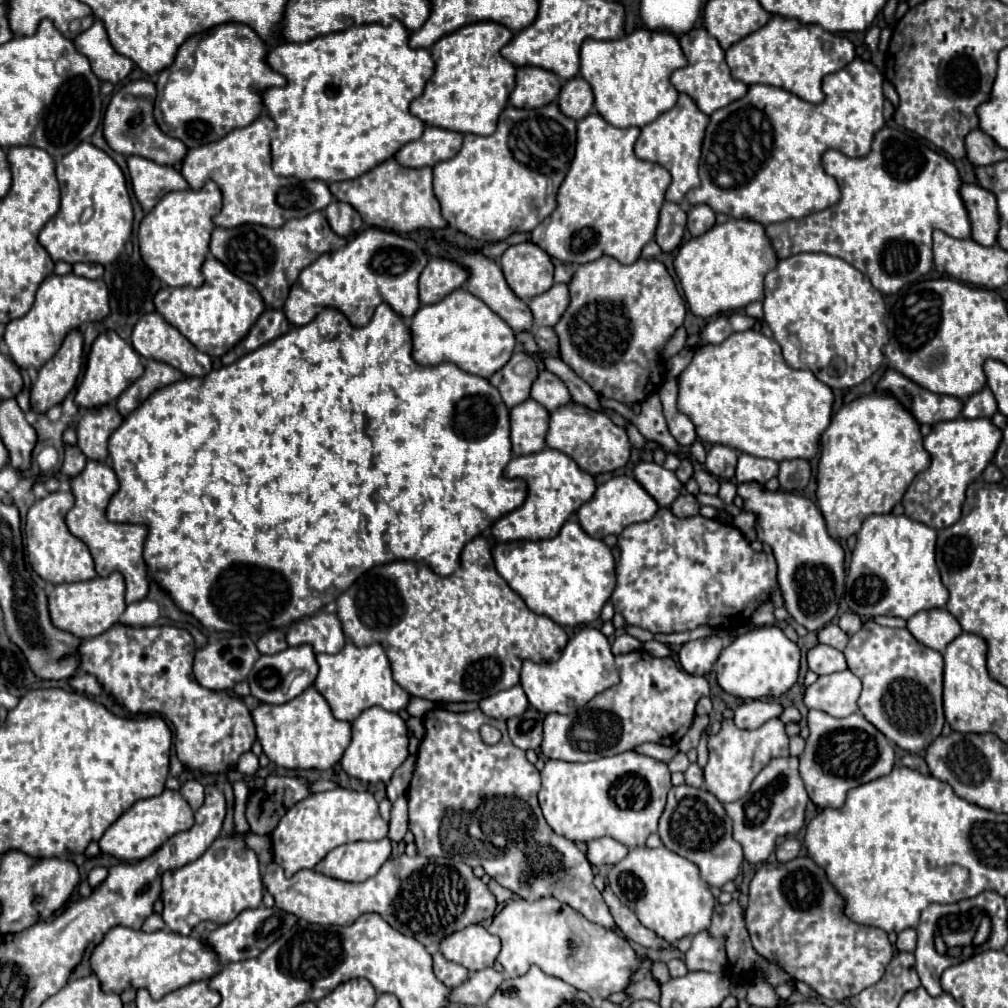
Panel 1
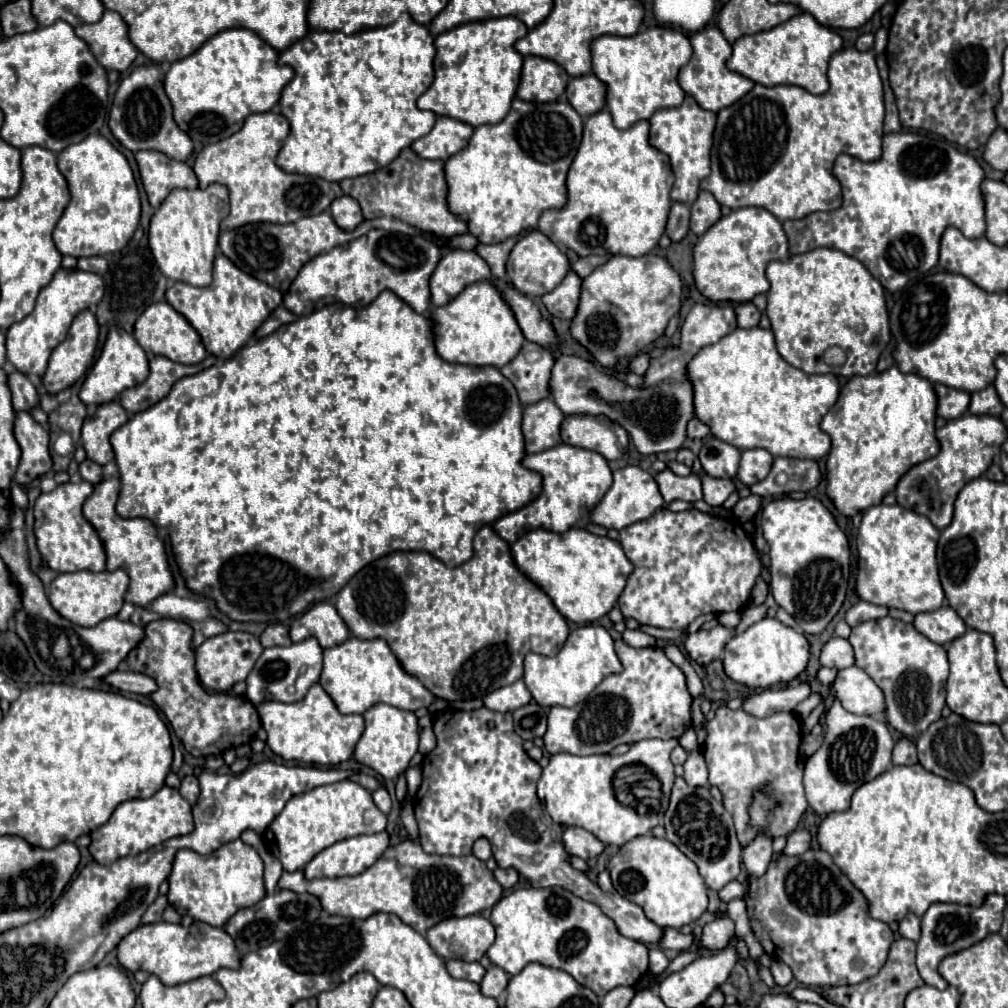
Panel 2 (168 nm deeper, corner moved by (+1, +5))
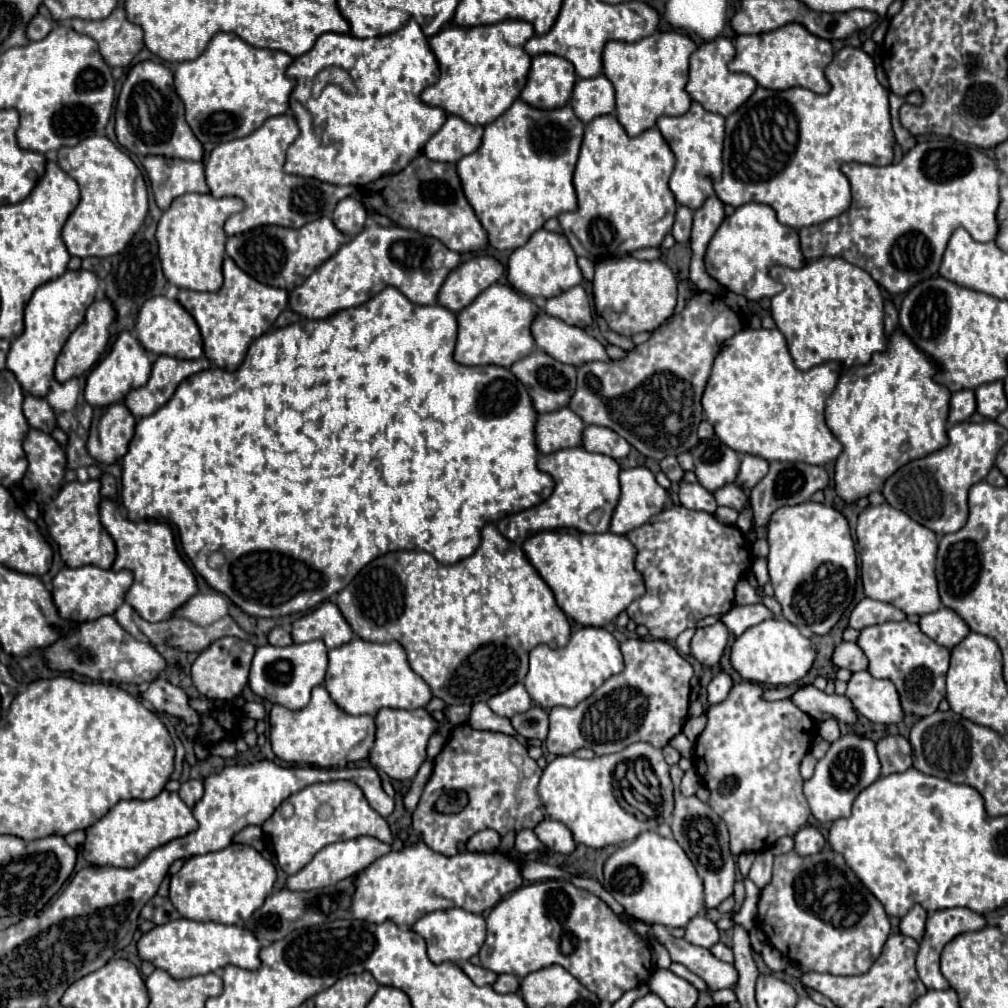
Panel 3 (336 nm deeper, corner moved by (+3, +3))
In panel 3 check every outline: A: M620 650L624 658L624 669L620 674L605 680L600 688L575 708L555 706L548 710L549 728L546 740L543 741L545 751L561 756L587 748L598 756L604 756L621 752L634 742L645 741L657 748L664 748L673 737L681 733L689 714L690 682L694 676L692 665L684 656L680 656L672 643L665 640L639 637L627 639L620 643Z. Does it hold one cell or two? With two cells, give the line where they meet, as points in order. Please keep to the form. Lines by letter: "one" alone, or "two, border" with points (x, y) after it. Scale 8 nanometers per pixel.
A: one

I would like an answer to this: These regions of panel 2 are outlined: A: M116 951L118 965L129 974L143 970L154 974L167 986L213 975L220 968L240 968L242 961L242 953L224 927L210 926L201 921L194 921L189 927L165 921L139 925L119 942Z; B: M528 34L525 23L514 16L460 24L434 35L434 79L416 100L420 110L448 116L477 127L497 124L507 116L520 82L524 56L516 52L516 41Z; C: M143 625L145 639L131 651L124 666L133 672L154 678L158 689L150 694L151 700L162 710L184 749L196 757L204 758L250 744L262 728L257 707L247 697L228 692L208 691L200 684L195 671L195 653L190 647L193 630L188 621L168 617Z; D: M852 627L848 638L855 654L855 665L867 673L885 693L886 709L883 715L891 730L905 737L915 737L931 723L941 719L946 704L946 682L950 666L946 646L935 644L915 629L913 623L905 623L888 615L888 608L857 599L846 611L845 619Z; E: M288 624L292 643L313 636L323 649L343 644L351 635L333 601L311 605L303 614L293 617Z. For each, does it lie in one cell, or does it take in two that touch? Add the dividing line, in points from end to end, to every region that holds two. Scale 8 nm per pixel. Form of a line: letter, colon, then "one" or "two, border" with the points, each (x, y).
A: one
B: one
C: one
D: two, border (888, 615), (882, 618), (865, 620), (852, 627)
E: one

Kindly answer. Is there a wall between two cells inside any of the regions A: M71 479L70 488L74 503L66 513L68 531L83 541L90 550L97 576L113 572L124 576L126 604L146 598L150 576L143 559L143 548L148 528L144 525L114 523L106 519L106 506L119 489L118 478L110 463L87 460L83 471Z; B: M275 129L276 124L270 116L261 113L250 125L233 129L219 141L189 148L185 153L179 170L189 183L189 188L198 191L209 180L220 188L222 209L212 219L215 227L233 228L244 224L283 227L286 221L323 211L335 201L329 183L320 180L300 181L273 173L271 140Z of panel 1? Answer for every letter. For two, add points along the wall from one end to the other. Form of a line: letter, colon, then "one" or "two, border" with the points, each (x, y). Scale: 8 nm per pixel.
A: one
B: one

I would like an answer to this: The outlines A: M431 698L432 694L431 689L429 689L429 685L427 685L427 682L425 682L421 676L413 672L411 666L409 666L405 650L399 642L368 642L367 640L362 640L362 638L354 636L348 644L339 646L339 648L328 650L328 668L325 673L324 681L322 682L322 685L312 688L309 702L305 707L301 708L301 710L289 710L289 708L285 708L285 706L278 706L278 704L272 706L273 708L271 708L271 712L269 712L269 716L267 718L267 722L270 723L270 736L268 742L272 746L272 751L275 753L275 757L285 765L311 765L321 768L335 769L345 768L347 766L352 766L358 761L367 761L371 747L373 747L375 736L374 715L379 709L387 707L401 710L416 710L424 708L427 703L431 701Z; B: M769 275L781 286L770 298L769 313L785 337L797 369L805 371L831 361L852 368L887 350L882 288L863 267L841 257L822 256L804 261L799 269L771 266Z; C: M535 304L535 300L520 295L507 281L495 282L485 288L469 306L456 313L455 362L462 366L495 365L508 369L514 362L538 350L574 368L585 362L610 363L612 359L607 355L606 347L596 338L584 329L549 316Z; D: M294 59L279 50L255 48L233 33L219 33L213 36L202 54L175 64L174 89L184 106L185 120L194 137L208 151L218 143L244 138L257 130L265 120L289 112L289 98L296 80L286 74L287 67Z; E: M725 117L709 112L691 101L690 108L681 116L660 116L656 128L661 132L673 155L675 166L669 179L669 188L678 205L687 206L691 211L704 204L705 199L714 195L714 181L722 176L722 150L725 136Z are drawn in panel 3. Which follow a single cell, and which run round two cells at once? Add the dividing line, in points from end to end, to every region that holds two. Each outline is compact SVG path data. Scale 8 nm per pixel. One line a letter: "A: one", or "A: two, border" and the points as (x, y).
A: two, border (322, 684), (332, 701), (345, 712), (352, 715), (369, 714), (373, 716)
B: one
C: two, border (540, 309), (529, 324), (530, 336), (536, 349)
D: one
E: one

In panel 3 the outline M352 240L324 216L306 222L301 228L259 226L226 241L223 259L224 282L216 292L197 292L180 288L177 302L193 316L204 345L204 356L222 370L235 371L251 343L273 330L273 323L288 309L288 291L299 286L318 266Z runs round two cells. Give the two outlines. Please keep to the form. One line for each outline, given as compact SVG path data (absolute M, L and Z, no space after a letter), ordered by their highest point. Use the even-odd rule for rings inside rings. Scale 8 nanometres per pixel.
M324 216L306 222L299 229L268 225L229 236L225 250L226 255L248 276L274 288L290 290L301 285L318 266L336 254L340 246L351 240L352 237L335 227L332 217Z
M229 256L222 265L224 282L216 292L197 292L180 288L177 302L193 316L204 345L204 356L222 370L235 371L246 356L251 343L273 330L273 323L288 309L288 289L263 284L243 272Z

